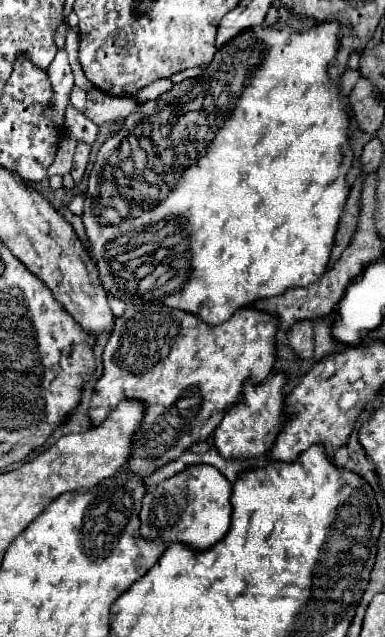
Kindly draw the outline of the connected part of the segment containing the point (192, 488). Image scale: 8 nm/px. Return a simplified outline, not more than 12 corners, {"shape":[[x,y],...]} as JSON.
{"shape":[[192,465],[150,487],[140,535],[208,549],[232,483]]}

